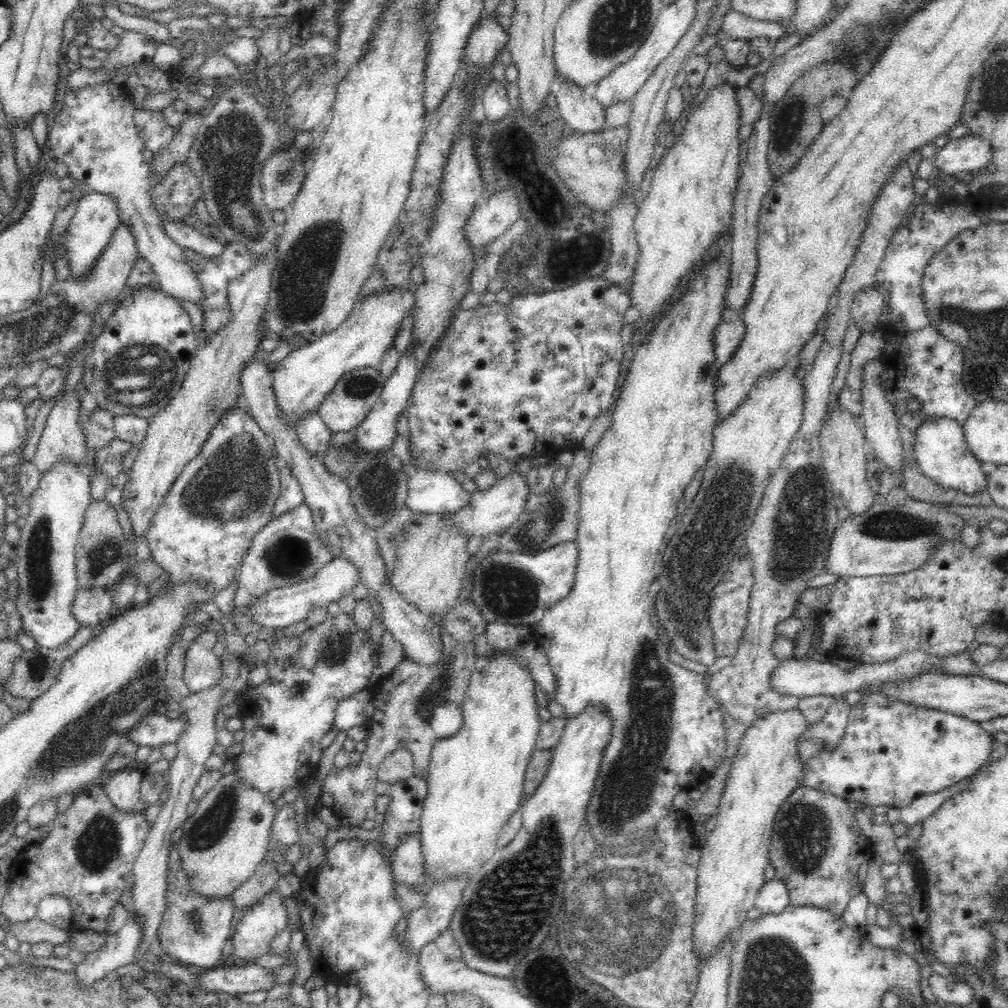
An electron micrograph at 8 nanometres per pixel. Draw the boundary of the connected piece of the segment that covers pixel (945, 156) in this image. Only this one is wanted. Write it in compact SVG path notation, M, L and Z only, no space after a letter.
M965 136L952 140L937 148L933 165L943 174L965 174L967 177L978 172L990 162L992 147L977 137Z

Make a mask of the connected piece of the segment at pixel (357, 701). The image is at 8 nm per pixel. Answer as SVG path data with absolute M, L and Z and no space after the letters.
M367 688L340 700L335 708L334 728L348 731L353 726L366 725L373 715L374 701Z

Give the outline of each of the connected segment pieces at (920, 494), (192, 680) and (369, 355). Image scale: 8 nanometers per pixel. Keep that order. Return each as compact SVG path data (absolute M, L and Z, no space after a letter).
M910 462L903 464L900 474L904 478L908 495L913 498L921 498L926 503L960 504L961 506L978 506L980 504L977 495L941 487L934 480L922 474Z
M204 629L187 646L183 679L190 692L204 691L224 678L220 658L214 654L214 646L218 641L220 639L214 630Z
M389 289L378 297L362 300L349 312L336 330L319 339L300 343L272 368L272 386L280 409L293 424L306 412L316 411L320 401L332 390L337 378L347 370L381 366L381 356L393 345L397 324L416 302L414 290Z

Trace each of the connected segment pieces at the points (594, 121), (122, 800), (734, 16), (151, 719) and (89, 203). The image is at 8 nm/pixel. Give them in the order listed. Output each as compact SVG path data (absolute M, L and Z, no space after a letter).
M557 69L555 81L558 90L554 94L553 108L565 120L567 130L585 133L604 129L605 109L595 97L585 93L584 87L565 78Z
M132 768L110 773L108 783L103 786L106 796L120 812L133 812L139 802L140 782L145 774Z
M732 10L722 16L721 26L732 36L742 39L766 38L767 40L780 39L782 28L779 23L764 20L755 20Z
M179 710L169 715L156 712L146 716L140 724L133 727L126 738L133 740L138 746L160 747L163 744L174 744L180 738L188 724L188 715Z
M89 190L82 195L77 202L77 209L66 229L64 240L66 241L66 257L70 263L70 274L85 275L95 263L96 257L106 246L110 235L120 222L120 207L114 195Z

